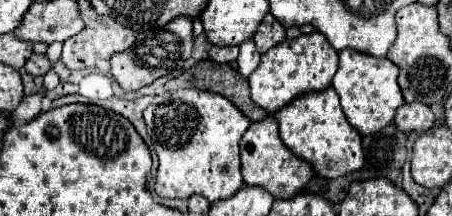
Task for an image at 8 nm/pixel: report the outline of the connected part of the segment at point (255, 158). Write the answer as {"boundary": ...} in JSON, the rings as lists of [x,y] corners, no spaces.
{"boundary":[[[268,116],[260,122],[252,122],[246,134],[240,140],[240,156],[242,156],[242,178],[250,186],[262,186],[274,198],[292,198],[298,194],[314,176],[314,170],[308,160],[298,158],[292,150],[282,144],[278,134],[278,122],[274,116]]]}

